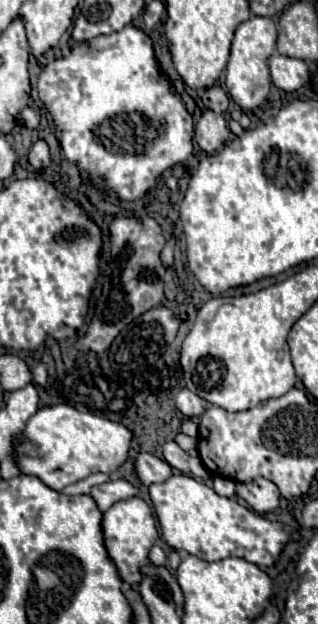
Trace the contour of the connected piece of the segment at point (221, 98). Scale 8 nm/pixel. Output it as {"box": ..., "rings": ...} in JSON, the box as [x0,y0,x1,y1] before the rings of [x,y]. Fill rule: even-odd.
{"box":[202,85,228,113],"rings":[[[214,85],[212,89],[208,89],[202,99],[204,99],[204,107],[212,111],[216,109],[216,113],[224,113],[228,107],[228,95],[222,91],[220,85]]]}

